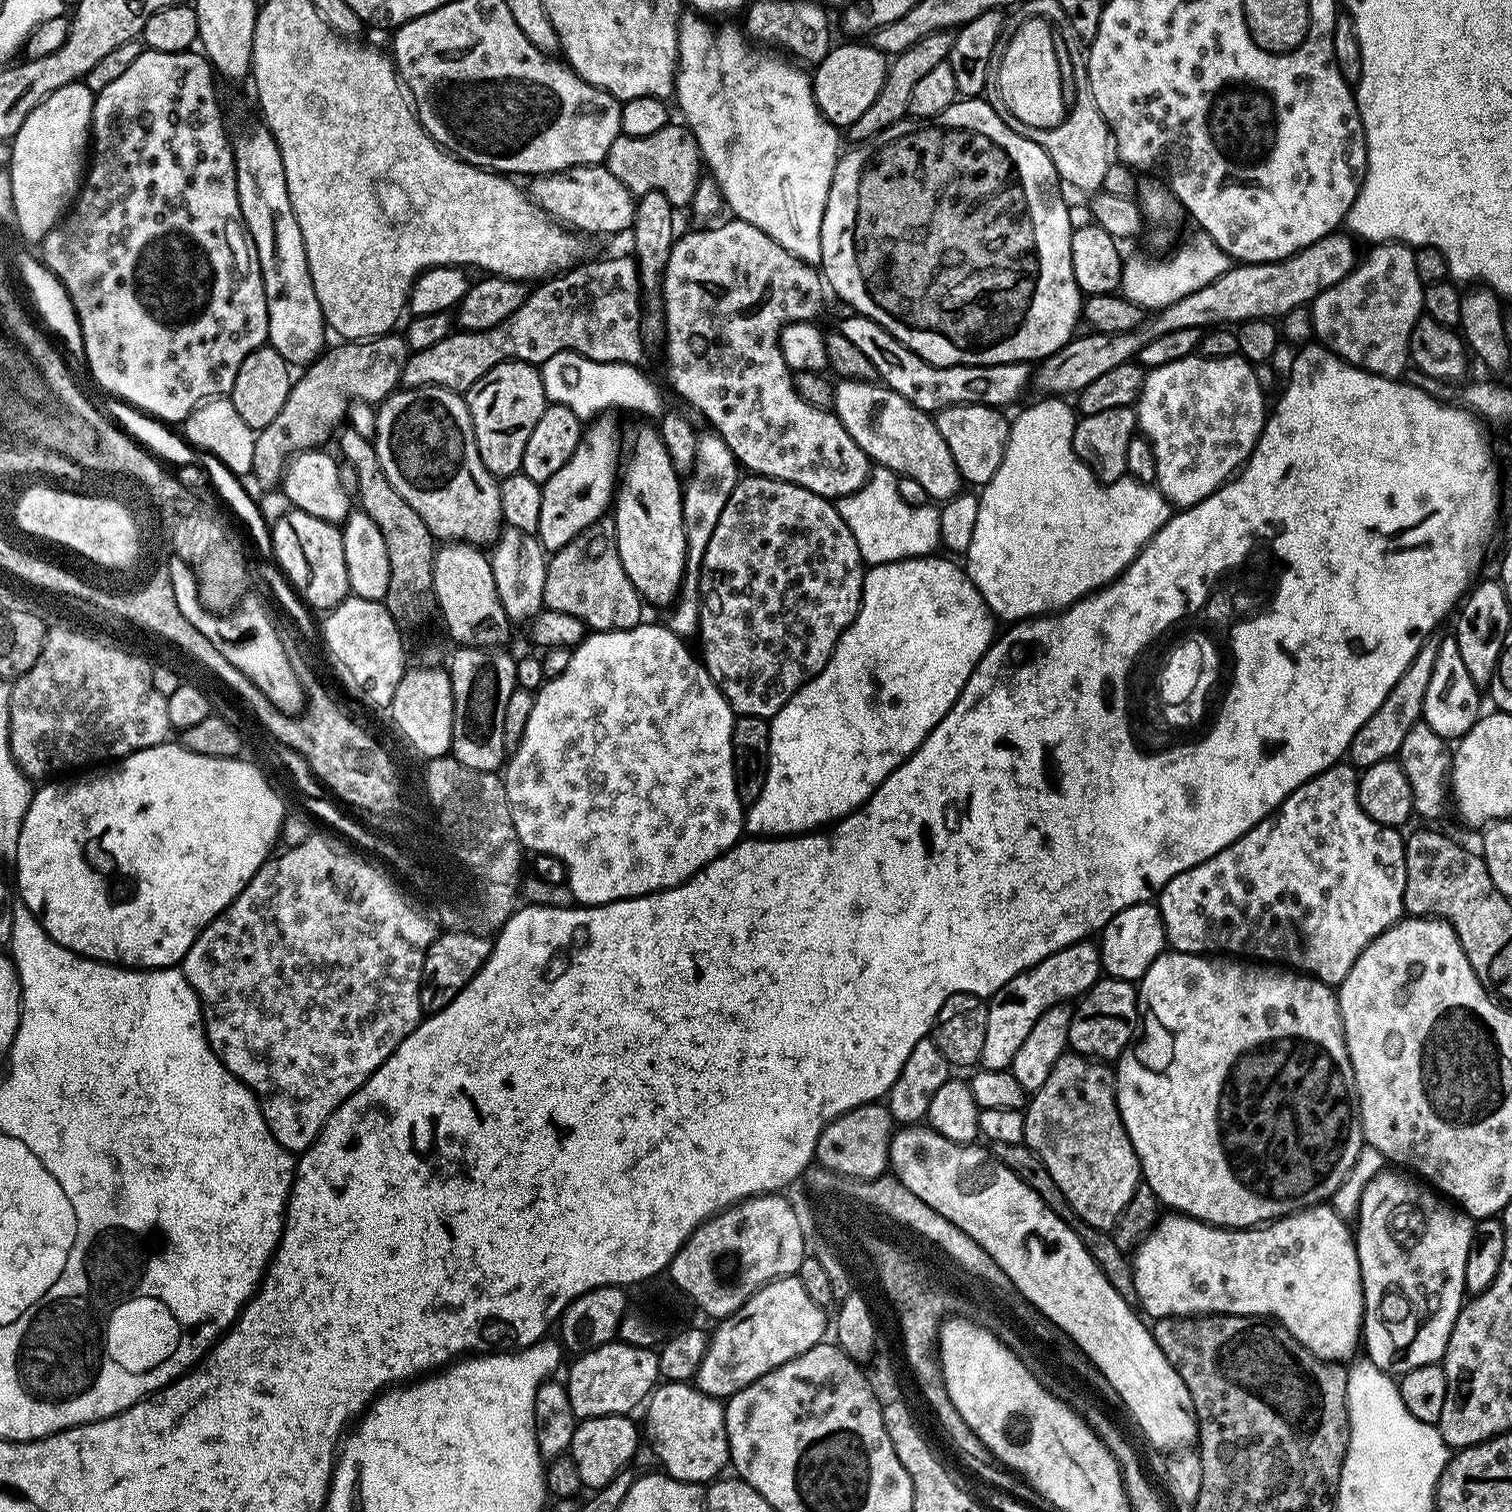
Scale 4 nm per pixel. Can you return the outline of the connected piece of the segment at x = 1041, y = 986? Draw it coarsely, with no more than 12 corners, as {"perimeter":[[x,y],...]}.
{"perimeter":[[1077,942],[1021,972],[988,1004],[979,1063],[1007,1069],[1040,1015],[1101,979]]}

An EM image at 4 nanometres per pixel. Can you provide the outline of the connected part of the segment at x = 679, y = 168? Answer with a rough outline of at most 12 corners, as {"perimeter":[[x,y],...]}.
{"perimeter":[[669,122],[621,135],[606,166],[633,197],[691,205],[702,175],[694,134]]}

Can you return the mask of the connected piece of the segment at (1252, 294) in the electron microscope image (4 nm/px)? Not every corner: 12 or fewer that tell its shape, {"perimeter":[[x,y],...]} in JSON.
{"perimeter":[[1337,230],[1237,263],[1130,332],[1073,335],[1039,361],[1044,394],[1079,394],[1174,330],[1311,305],[1358,263]]}

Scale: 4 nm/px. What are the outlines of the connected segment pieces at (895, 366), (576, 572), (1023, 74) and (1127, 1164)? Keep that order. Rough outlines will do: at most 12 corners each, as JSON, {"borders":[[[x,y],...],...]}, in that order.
{"borders":[[[869,316],[838,331],[876,376],[929,414],[1005,406],[1029,365],[934,366]],[[590,525],[548,562],[544,603],[592,630],[634,628],[642,597],[616,525]],[[1055,29],[1014,33],[998,70],[1007,109],[1035,129],[1068,112]],[[1054,1062],[1024,1143],[1090,1226],[1111,1230],[1142,1182],[1116,1073]]]}

